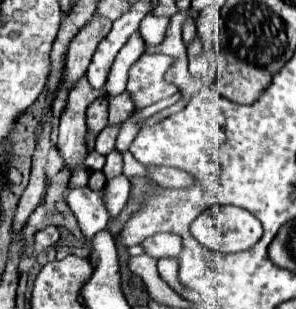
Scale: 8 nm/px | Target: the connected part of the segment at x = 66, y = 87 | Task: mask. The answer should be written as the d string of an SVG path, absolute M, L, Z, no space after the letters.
M94 16L94 20L90 20L70 42L68 46L68 54L66 54L66 70L64 70L64 78L62 78L62 86L58 90L58 108L64 104L64 98L68 96L70 88L74 86L74 82L86 74L94 48L96 44L110 32L112 22L106 20L104 16Z

